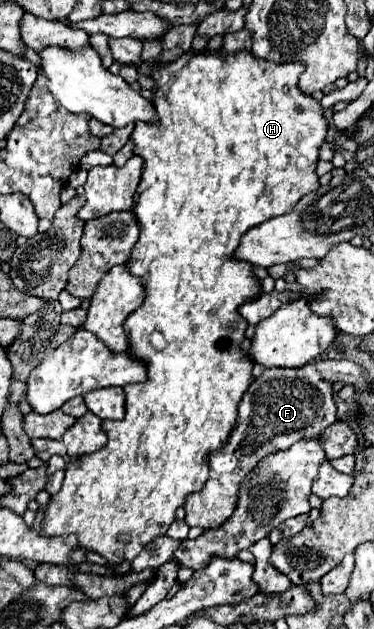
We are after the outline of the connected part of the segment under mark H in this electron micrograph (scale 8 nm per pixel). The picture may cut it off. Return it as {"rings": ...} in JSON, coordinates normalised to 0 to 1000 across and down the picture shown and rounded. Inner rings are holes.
{"rings":[[[505,78],[479,94],[409,110],[404,122],[409,122],[420,141],[414,141],[414,151],[409,151],[404,161],[414,167],[414,176],[425,176],[425,199],[361,199],[361,208],[350,215],[350,221],[361,227],[361,246],[382,250],[388,262],[382,262],[382,285],[366,297],[366,323],[361,323],[361,342],[366,342],[366,351],[372,351],[377,374],[372,374],[372,383],[356,393],[350,412],[340,418],[345,431],[388,447],[393,472],[388,472],[388,482],[366,494],[356,494],[334,510],[334,529],[350,542],[345,545],[350,561],[393,577],[393,606],[372,609],[372,612],[340,612],[334,615],[334,628],[340,628],[334,666],[307,669],[307,672],[275,669],[275,685],[291,695],[286,707],[265,717],[249,717],[238,723],[217,723],[217,727],[184,733],[184,739],[174,746],[168,774],[152,787],[136,790],[136,797],[131,797],[131,803],[115,816],[115,828],[110,828],[110,847],[115,851],[201,847],[211,873],[254,876],[270,886],[281,886],[291,895],[307,895],[307,898],[318,898],[329,892],[350,895],[393,863],[404,863],[425,851],[447,851],[457,828],[468,828],[468,812],[495,803],[495,790],[543,777],[543,771],[559,758],[559,739],[553,739],[559,730],[553,727],[570,717],[586,717],[586,714],[602,711],[607,695],[612,695],[612,688],[618,688],[618,682],[634,669],[634,644],[639,644],[650,625],[660,622],[660,615],[671,612],[676,580],[671,580],[666,568],[644,558],[644,542],[655,539],[660,510],[650,510],[634,488],[650,485],[655,479],[682,475],[698,466],[698,456],[693,456],[693,444],[676,440],[676,431],[671,431],[676,424],[666,418],[628,415],[623,402],[639,393],[644,374],[660,370],[671,361],[682,361],[682,358],[693,358],[693,355],[703,355],[703,351],[714,351],[735,342],[773,339],[810,310],[842,307],[853,300],[853,281],[842,275],[842,266],[848,266],[848,256],[853,256],[853,231],[869,224],[874,192],[864,186],[864,173],[858,173],[853,161],[805,148],[805,141],[794,135],[805,116],[810,116],[810,103],[799,103],[799,100],[703,97],[703,94],[676,91],[671,84],[596,84],[596,78],[586,78],[580,84],[553,81],[553,78],[537,81],[537,84]]]}

